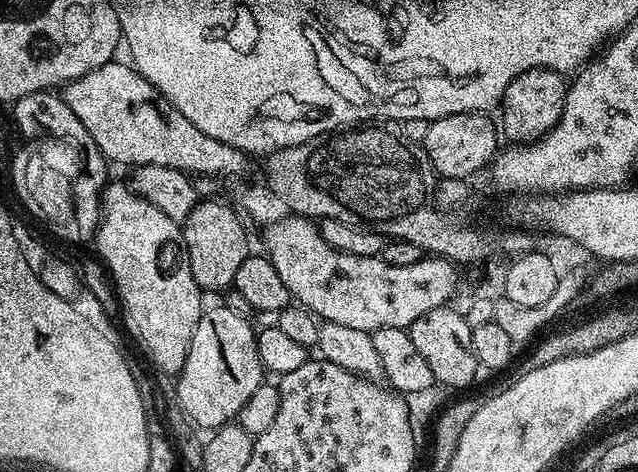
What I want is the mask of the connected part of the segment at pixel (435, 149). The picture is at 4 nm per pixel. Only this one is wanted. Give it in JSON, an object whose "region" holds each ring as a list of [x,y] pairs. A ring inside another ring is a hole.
{"region":[[[461,112],[430,121],[428,138],[424,138],[421,145],[440,176],[466,180],[473,172],[480,171],[485,164],[487,167],[493,161],[500,148],[500,128],[492,117],[485,112]]]}

